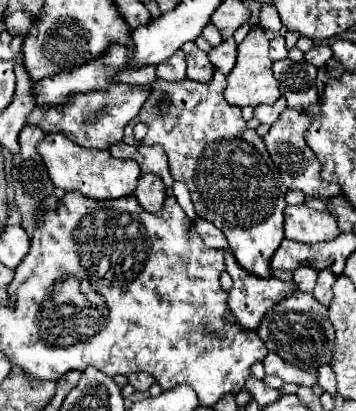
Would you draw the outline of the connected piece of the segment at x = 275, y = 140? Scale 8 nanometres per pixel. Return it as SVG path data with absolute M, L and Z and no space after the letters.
M286 108L280 114L278 122L264 136L264 142L266 142L266 148L268 148L274 164L278 166L282 182L286 184L288 190L300 190L306 196L316 196L316 198L332 198L332 196L340 194L340 186L336 186L332 182L324 182L320 178L320 162L304 140L304 134L306 134L310 122L312 122L312 118L310 118L308 112Z

